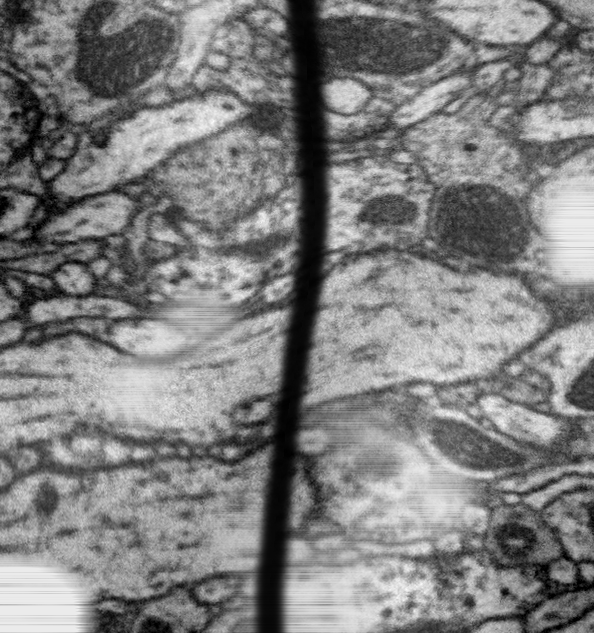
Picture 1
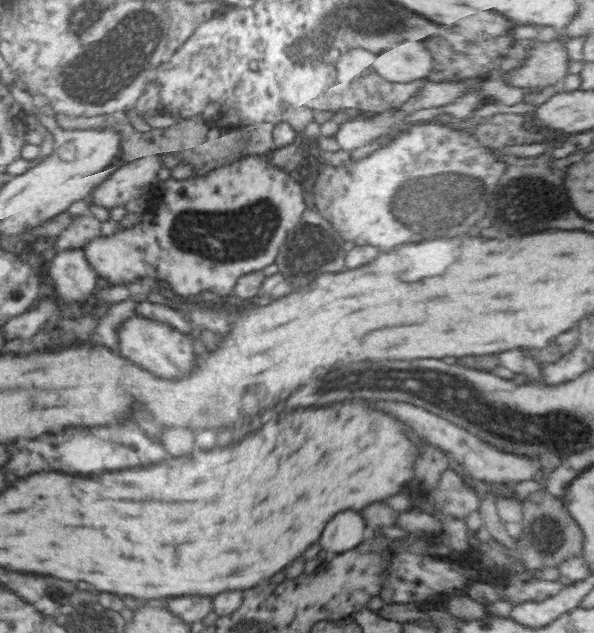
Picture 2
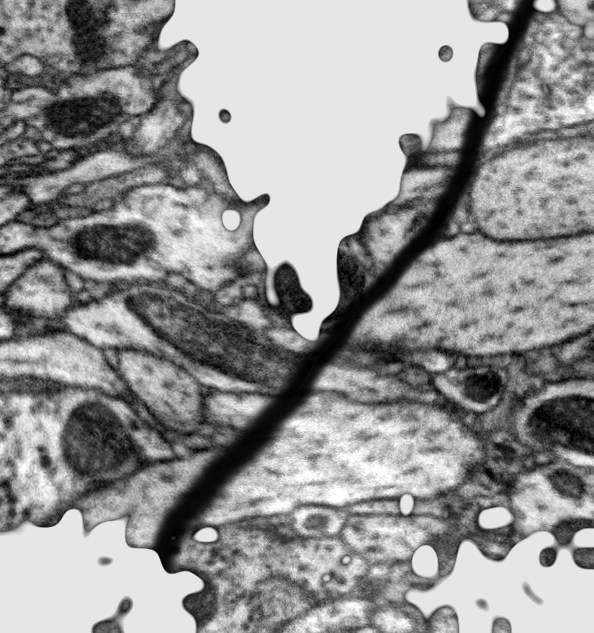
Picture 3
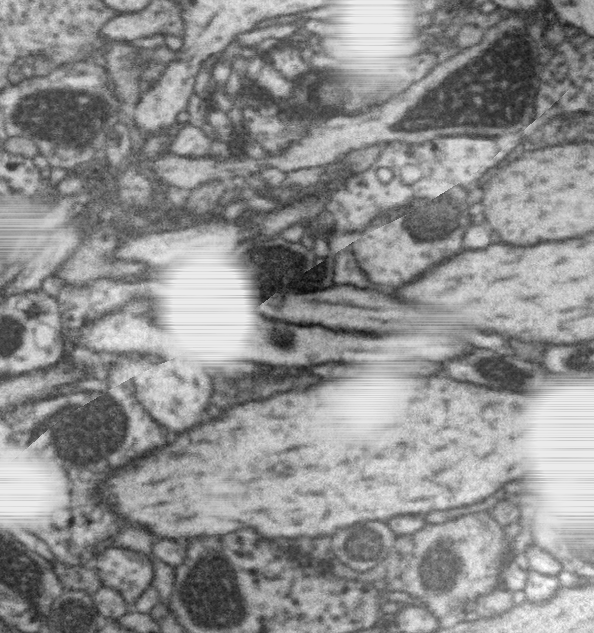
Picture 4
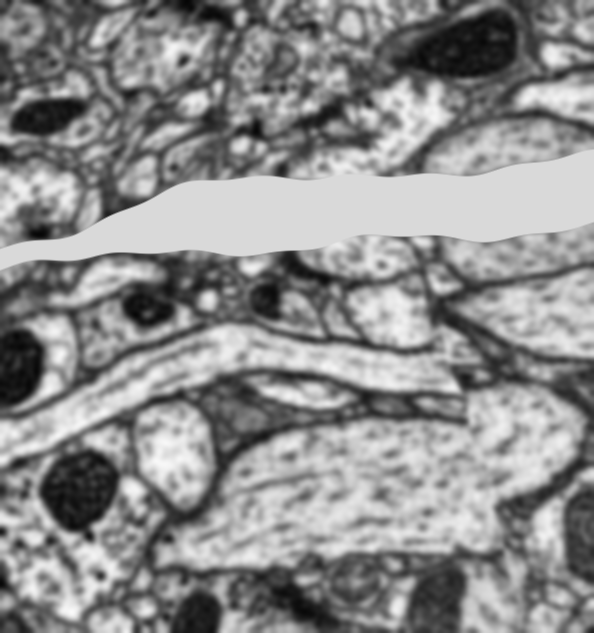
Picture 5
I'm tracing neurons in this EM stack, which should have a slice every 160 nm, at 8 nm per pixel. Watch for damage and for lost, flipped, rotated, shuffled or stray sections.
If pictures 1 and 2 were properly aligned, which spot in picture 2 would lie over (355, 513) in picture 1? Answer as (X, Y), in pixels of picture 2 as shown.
(388, 479)

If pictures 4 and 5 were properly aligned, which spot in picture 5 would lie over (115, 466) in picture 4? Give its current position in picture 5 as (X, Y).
(110, 525)

